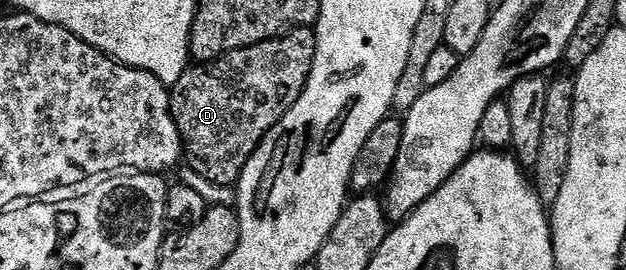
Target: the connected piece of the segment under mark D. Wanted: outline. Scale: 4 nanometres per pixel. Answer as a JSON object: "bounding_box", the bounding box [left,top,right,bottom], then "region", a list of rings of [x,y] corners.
{"bounding_box":[169,28,316,186],"region":[[[294,28],[271,40],[260,42],[240,50],[225,52],[220,58],[207,64],[195,63],[169,89],[170,113],[182,136],[182,146],[188,164],[210,182],[220,186],[237,185],[248,158],[260,146],[262,139],[284,118],[284,114],[298,101],[308,78],[312,74],[312,62],[316,58],[315,29]]]}

